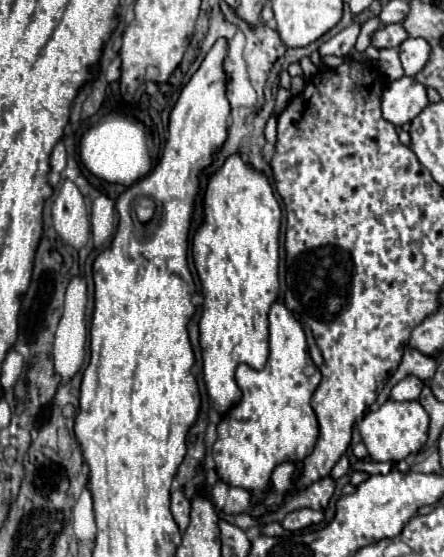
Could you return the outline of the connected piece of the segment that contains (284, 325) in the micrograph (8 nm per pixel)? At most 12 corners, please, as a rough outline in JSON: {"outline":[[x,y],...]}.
{"outline":[[269,310],[269,360],[237,368],[217,424],[219,478],[267,490],[319,434],[303,326]]}

